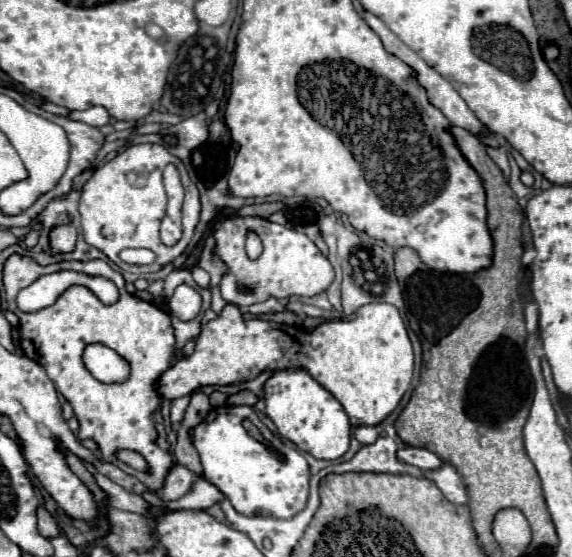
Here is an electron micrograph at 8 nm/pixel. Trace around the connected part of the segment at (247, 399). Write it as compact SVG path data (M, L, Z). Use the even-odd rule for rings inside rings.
M243 389L243 391L235 393L235 395L229 395L227 403L229 405L251 405L253 407L257 403L257 395L253 395L249 389Z

